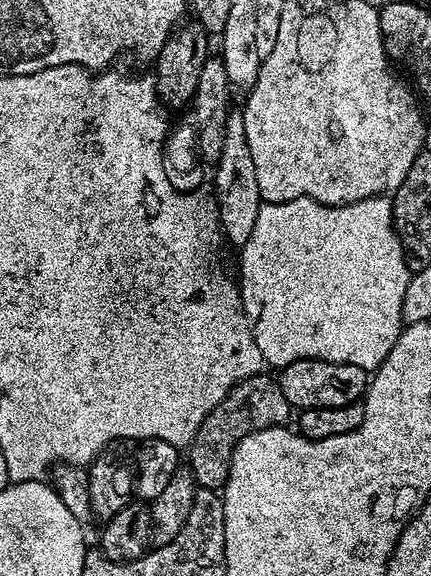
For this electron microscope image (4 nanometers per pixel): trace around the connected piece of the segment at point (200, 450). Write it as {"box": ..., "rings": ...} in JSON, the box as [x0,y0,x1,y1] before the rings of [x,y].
{"box":[186,373,293,489],"rings":[[[268,373],[254,375],[234,385],[227,397],[202,421],[192,442],[186,448],[186,463],[197,484],[213,489],[223,488],[228,479],[228,462],[236,443],[258,429],[287,424],[288,414],[293,414],[293,411],[279,382],[273,376],[271,379]]]}

